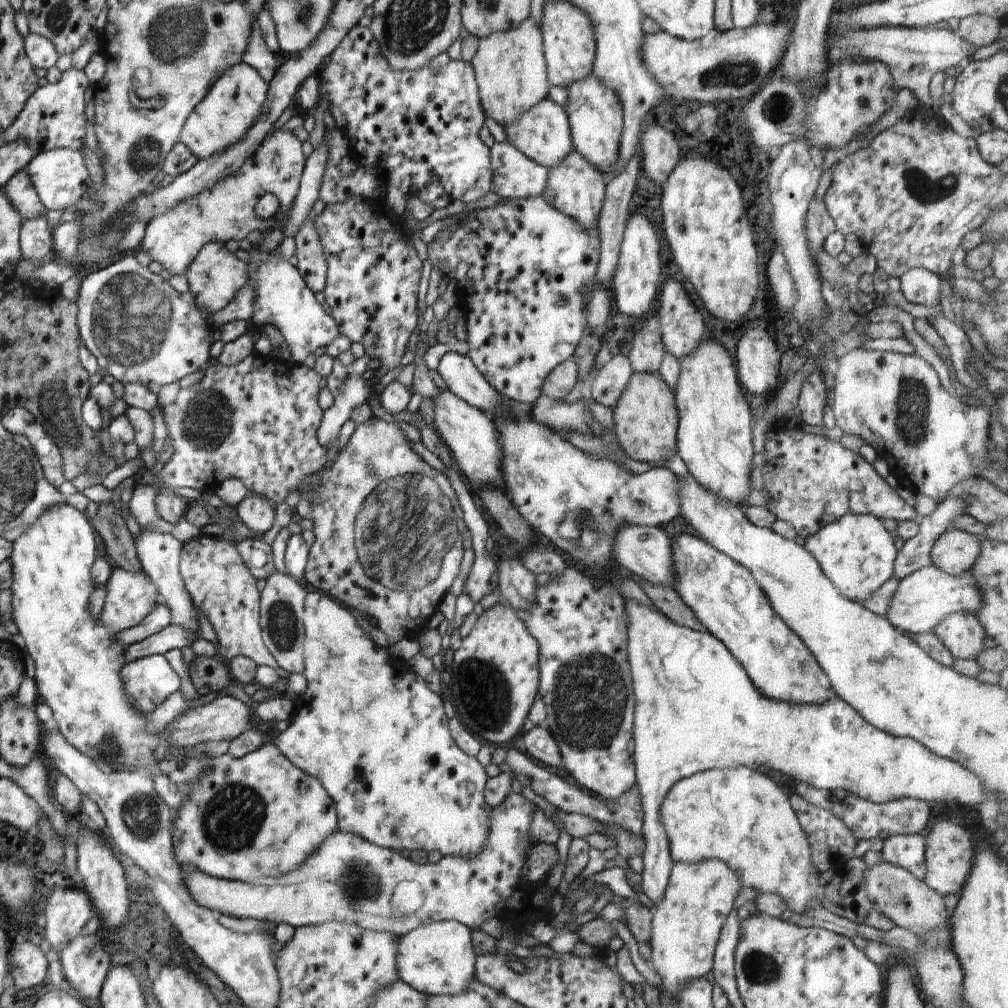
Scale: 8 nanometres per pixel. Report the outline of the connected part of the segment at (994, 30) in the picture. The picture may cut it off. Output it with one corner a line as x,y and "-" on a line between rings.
968,15
960,19
956,34
976,48
985,47
998,39
1001,23
986,15

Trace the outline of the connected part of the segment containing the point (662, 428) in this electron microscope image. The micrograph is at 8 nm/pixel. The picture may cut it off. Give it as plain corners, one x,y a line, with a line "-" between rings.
634,370
631,380
624,387
620,398
613,408
613,431
618,439
619,445
625,454
634,460
646,462
649,468
664,465
664,461
672,456
676,448
676,431
678,428
677,406
672,389
661,379
660,373
638,372

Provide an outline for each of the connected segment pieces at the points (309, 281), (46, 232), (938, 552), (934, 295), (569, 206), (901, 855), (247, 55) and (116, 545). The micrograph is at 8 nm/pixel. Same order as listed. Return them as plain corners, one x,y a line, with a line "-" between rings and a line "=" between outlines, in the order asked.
312,212
308,213
307,219
293,236
296,244
294,265
301,280
314,295
324,291
327,280
327,260
314,224
315,217
=
46,216
23,221
19,247
22,258
28,261
42,261
53,250
52,230
48,229
=
948,528
933,542
932,565
954,576
970,571
979,557
981,541
979,536
=
922,267
907,270
900,278
900,290
908,302
935,307
940,304
939,275
=
572,149
559,165
548,169
544,200
550,206
563,212
567,217
578,221
585,229
597,228
597,218
605,197
606,176
576,149
=
918,831
908,835
890,835
884,838
881,860
911,872
918,880
925,879
925,839
=
254,19
250,27
250,36
245,53
242,55
242,61
249,64
258,74
269,83
279,67
276,64
276,55
268,48
259,25
=
112,502
99,504
98,512
91,521
104,540
109,563
125,571
140,573
143,566
138,562
134,540
124,524
120,510
114,508

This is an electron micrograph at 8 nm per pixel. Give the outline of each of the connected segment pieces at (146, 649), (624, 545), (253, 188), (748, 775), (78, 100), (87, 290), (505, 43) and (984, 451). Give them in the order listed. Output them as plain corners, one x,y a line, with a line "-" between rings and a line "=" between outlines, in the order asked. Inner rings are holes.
168,625
156,634
135,642
123,650
125,662
129,663
150,655
164,655
172,648
184,648
190,646
196,640
198,633
194,635
184,627
=
626,523
616,529
612,552
619,566
631,575
638,575
652,584
668,585
673,588
672,540
661,527
638,526
=
278,129
264,138
257,151
234,174
212,185
209,190
201,190
197,195
181,200
171,209
156,213
146,223
140,248
152,261
162,264
168,274
187,275
188,267
206,243
239,241
252,230
264,232
279,228
277,222
286,218
299,191
305,162
302,143
296,135
292,131
-
267,192
276,195
279,200
280,210
276,220
259,219
255,215
255,204
=
716,768
691,774
668,790
661,802
659,815
674,863
721,860
737,874
743,886
754,888
759,893
776,893
781,896
796,917
821,907
821,898
832,895
832,889
812,866
807,836
790,804
789,796
757,768
=
68,69
57,83
46,83
35,90
26,108
19,114
18,120
6,129
4,143
25,140
36,152
64,147
80,151
85,145
84,125
87,121
84,114
84,90
88,86
87,76
83,70
=
133,252
86,276
78,290
76,304
79,307
78,326
83,329
86,348
96,357
99,372
103,375
110,374
120,382
140,382
158,394
162,386
179,382
192,372
204,370
208,363
214,361
208,342
210,324
205,314
196,307
191,293
178,293
160,275
141,266
=
532,17
510,30
496,31
479,39
471,62
477,82
479,99
486,117
505,126
514,122
523,112
548,97
551,84
547,77
547,64
543,53
540,26
=
863,347
837,358
838,369
835,373
834,402
832,412
835,426
843,434
860,436
875,450
882,450
880,457
886,456
890,472
897,472
910,480
910,488
924,496
942,502
947,492
960,481
974,477
976,468
990,466
989,442
990,420
989,405
973,407
948,393
932,365
915,354
903,355
892,351
868,350

